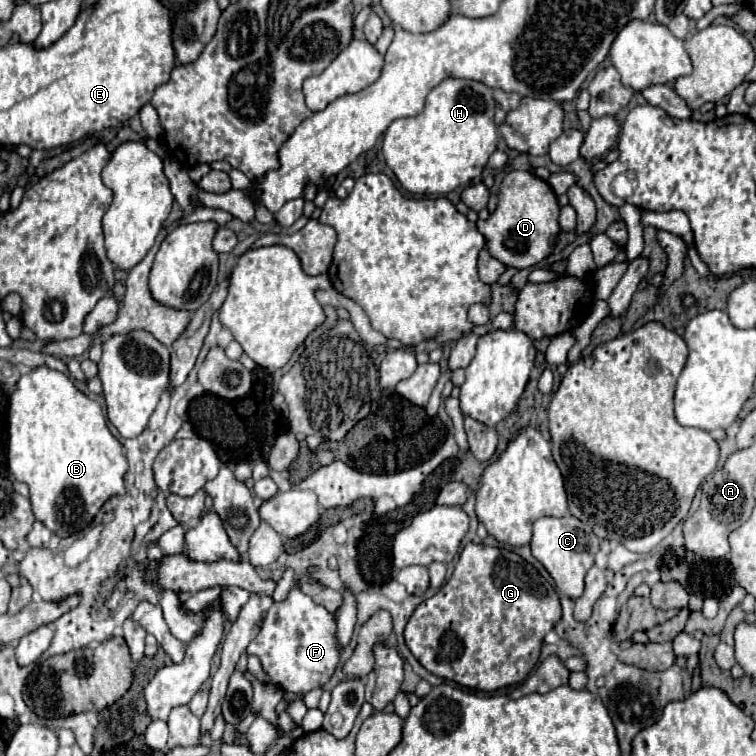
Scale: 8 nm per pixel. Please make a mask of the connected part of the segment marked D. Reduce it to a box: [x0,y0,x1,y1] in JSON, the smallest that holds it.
[477,171,561,269]

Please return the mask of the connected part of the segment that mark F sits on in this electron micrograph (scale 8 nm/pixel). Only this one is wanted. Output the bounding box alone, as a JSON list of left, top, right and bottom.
[247,587,339,697]

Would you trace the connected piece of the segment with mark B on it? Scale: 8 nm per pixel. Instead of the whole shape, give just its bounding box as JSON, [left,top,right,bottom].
[7,367,127,539]

